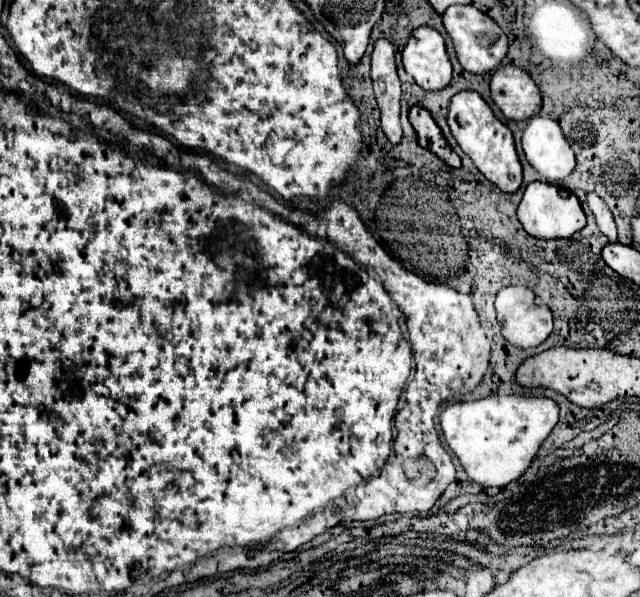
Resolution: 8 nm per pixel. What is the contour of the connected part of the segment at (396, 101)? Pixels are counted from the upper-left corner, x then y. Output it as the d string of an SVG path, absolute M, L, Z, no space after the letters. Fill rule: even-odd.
M380 38L374 44L372 52L372 80L374 80L374 94L380 108L380 122L386 138L392 144L402 140L402 126L400 126L400 78L396 74L394 62L394 46Z

